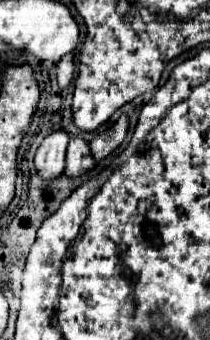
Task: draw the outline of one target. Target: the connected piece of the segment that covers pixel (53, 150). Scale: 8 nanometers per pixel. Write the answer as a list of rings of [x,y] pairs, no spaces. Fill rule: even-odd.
[[[60,127],[54,133],[50,133],[38,147],[34,165],[44,179],[54,179],[56,175],[64,173],[64,157],[66,157],[68,139],[70,135]]]

